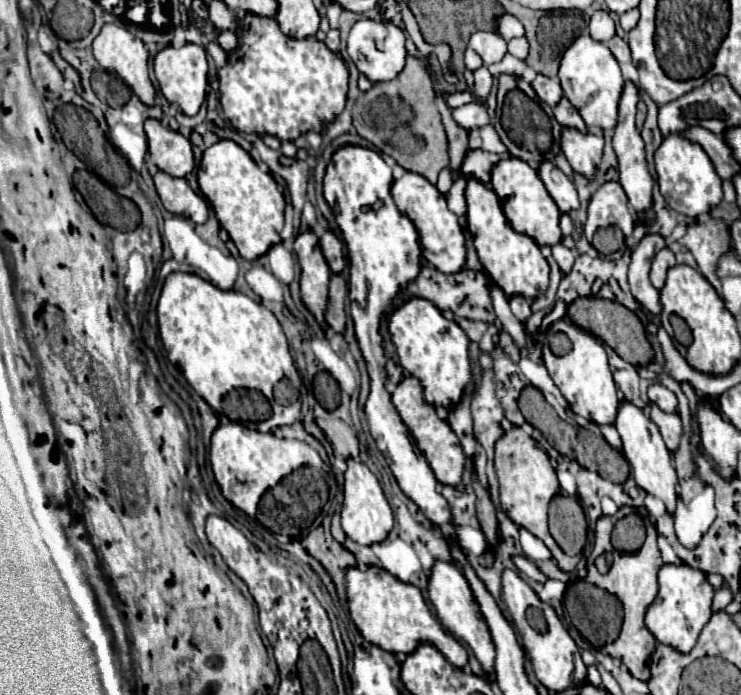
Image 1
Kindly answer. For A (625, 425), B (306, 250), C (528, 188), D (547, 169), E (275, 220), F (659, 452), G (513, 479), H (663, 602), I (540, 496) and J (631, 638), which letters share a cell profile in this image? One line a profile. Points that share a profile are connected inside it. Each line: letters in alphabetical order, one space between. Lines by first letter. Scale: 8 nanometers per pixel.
A F
B
C
D
E
G I
H
J

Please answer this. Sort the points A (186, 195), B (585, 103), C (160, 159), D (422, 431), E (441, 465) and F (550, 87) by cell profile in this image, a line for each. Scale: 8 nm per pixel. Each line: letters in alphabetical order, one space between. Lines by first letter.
A
B
C
D E
F

